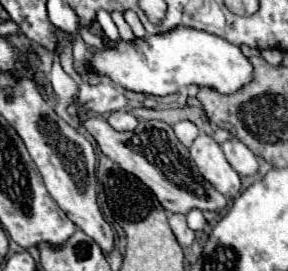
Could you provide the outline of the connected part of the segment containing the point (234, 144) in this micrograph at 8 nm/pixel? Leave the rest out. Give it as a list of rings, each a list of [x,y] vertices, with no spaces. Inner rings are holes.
[[[237,137],[233,139],[227,139],[223,145],[221,145],[227,161],[233,165],[233,169],[245,177],[245,175],[255,175],[257,169],[259,169],[259,163],[257,163],[257,157],[255,153],[251,153],[251,149],[247,149],[247,145],[243,145],[243,141],[239,141]]]

